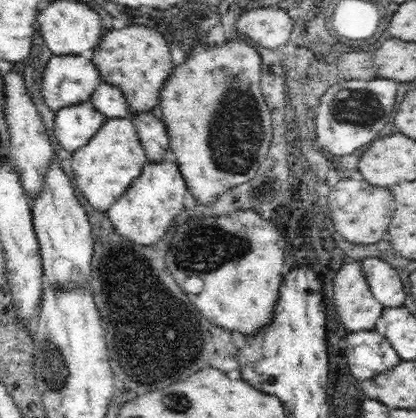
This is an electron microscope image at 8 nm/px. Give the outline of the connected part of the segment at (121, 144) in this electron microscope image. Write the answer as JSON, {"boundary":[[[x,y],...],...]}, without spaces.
{"boundary":[[[128,115],[123,118],[107,118],[94,137],[74,151],[71,166],[78,181],[78,188],[90,206],[98,212],[107,212],[142,173],[146,161],[136,126]]]}

